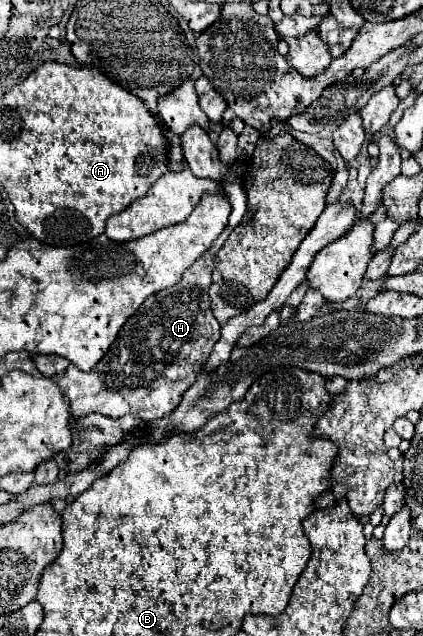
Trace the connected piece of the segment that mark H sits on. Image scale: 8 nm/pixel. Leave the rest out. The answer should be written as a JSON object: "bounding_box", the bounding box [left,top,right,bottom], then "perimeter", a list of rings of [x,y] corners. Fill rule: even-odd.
{"bounding_box":[55,253,221,423],"perimeter":[[[203,253],[177,285],[145,299],[137,313],[127,319],[105,357],[89,373],[71,365],[65,375],[55,377],[69,399],[73,417],[101,413],[119,419],[131,413],[151,423],[177,407],[185,387],[191,387],[219,339],[221,325],[211,313],[207,295],[213,267],[215,257]]]}

